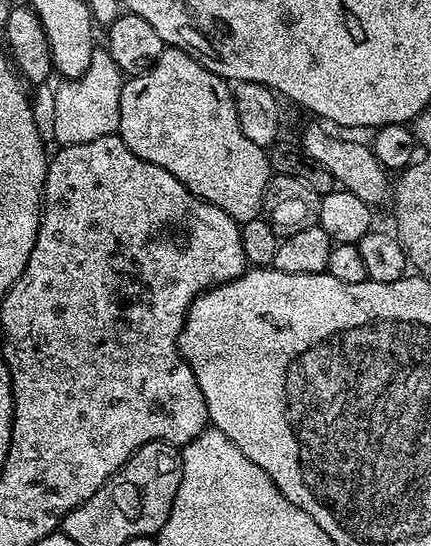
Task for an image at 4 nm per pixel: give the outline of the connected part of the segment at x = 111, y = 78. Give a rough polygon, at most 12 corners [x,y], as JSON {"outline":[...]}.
{"outline":[[94,49],[79,77],[58,83],[61,146],[118,133],[123,75]]}

